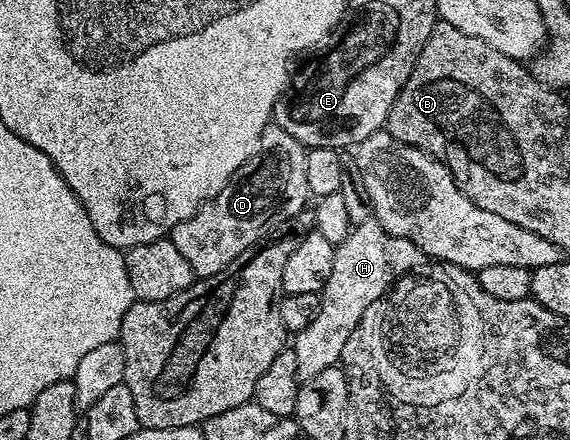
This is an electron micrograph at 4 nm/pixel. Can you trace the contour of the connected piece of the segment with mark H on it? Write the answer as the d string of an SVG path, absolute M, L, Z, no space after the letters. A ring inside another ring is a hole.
M368 220L352 225L343 242L336 245L333 272L319 294L321 308L313 324L294 335L293 349L297 368L304 379L312 378L321 364L335 364L342 359L345 340L357 328L365 308L382 298L400 278L410 275L419 261L424 261L423 251L401 236L385 232L380 222Z

